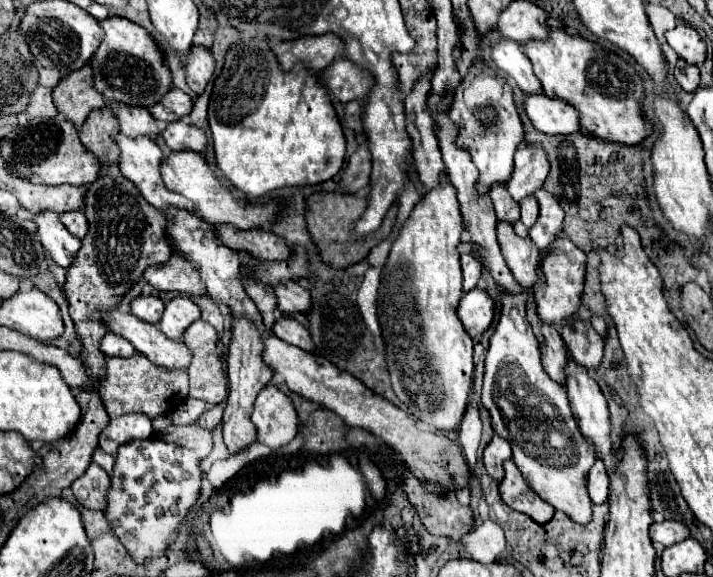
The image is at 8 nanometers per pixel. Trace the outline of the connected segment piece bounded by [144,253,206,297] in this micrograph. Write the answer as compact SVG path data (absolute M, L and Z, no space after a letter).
M172 253L170 261L146 269L144 279L158 291L178 291L192 297L206 293L196 267L184 261L178 253Z

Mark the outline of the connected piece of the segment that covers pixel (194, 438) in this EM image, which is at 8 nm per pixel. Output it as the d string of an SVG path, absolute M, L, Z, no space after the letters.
M170 425L162 433L154 435L162 441L174 441L176 445L182 445L198 455L198 459L206 459L212 451L212 435L210 429L202 429L198 425Z

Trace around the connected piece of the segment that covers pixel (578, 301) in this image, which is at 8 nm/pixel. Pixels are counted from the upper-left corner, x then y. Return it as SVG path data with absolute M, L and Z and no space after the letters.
M558 237L554 245L550 245L550 253L542 257L540 263L540 279L534 287L534 301L536 301L536 313L538 319L546 325L562 325L564 319L572 317L580 305L582 305L582 287L584 287L584 267L586 267L586 255L580 251L574 243L570 243L566 237Z

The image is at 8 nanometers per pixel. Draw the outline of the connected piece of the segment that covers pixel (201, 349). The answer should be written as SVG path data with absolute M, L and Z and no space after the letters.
M198 319L188 327L182 341L192 353L192 363L186 369L190 377L188 397L212 405L222 403L228 395L228 389L222 375L222 357L216 351L218 335L214 327Z

